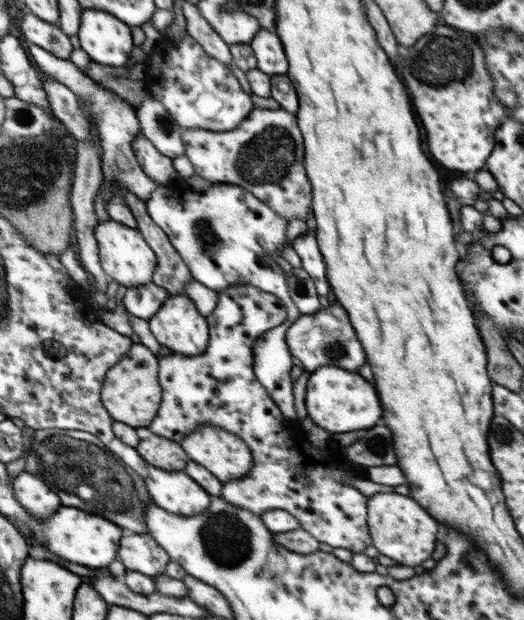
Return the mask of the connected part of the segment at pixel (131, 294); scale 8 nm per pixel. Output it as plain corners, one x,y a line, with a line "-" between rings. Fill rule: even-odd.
150,284
128,288
122,300
127,312
141,319
151,319
163,305
170,293
160,285

